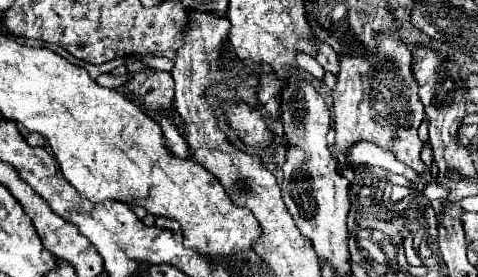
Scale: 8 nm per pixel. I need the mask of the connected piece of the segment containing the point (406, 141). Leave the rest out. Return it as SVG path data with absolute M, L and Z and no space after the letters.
M377 35L379 53L373 57L341 57L341 71L337 77L335 97L335 151L347 153L349 145L357 141L373 141L383 149L391 149L399 159L413 169L423 171L419 159L423 149L417 129L425 117L423 105L417 95L415 77L411 77L411 53L395 37Z

